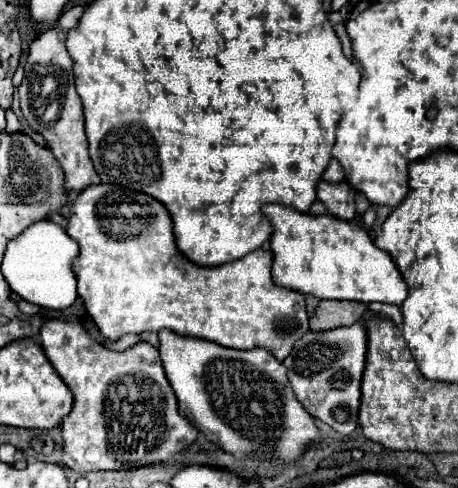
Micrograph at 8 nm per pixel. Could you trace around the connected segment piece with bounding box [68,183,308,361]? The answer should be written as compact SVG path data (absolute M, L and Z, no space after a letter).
M98 183L98 185L90 185L86 187L78 199L72 203L72 209L70 209L70 225L68 225L68 235L80 245L80 255L74 263L74 273L76 273L76 279L78 279L78 295L84 299L84 305L86 305L86 311L90 313L90 317L94 319L94 323L98 325L100 333L108 339L120 339L122 335L128 335L128 333L142 333L142 331L160 331L160 329L170 329L178 335L188 335L188 337L198 337L198 339L208 339L208 341L214 341L214 343L220 343L224 347L232 347L232 349L256 349L256 347L262 347L266 351L270 351L278 361L284 361L284 357L288 357L288 353L292 351L294 343L308 331L308 313L306 313L306 299L302 293L298 291L292 291L292 289L282 289L282 287L276 287L272 283L272 277L270 277L270 269L272 269L272 253L270 251L264 251L264 249L256 249L254 253L248 253L246 257L238 259L238 261L232 261L232 263L224 263L224 265L218 265L218 267L202 267L202 265L196 265L194 261L190 261L186 255L180 253L178 245L176 245L176 237L174 237L174 227L172 227L172 217L168 213L168 209L154 197L146 195L146 193L138 193L138 191L132 191L132 189L126 189L126 187L118 187L118 185L104 185L104 183Z

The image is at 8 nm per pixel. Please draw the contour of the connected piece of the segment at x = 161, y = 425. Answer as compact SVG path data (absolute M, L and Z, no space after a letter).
M46 319L40 327L40 341L46 357L58 371L58 375L68 383L74 393L74 407L62 419L62 439L64 457L62 461L78 471L102 471L102 469L122 469L122 465L148 465L158 461L168 461L172 453L188 447L198 437L198 429L186 421L178 411L176 395L164 375L158 349L150 343L136 343L126 351L110 351L88 335L88 331L70 321Z

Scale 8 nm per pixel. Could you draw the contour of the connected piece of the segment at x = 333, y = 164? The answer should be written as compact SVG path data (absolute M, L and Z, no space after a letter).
M332 159L332 161L328 163L328 167L326 167L324 173L322 173L322 179L330 181L330 183L338 183L338 181L344 179L344 171L342 171L342 167L340 167L340 163L338 163L336 159Z

